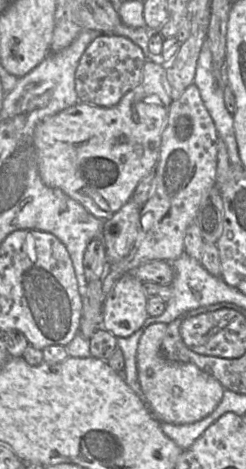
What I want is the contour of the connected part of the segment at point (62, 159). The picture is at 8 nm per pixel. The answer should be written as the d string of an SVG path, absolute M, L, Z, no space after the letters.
M146 60L140 83L126 93L117 105L100 107L78 102L60 113L45 118L34 132L39 174L43 183L48 187L61 189L95 217L104 221L109 220L132 198L139 181L155 171L160 157L162 131L172 101L166 84L166 67L155 61Z

